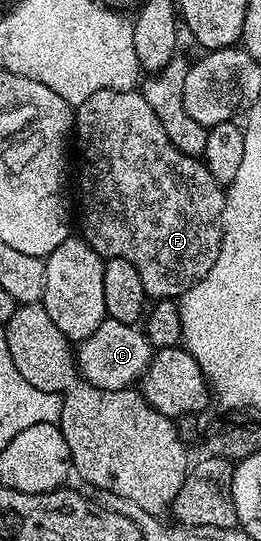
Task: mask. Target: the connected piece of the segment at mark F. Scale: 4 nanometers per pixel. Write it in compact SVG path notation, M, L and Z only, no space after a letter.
M135 90L93 92L93 96L89 96L89 100L85 100L77 107L74 116L73 142L76 147L79 145L79 202L83 205L83 211L80 214L78 211L77 222L78 225L79 222L83 225L83 231L81 231L83 241L88 242L104 260L109 258L129 260L129 264L133 264L133 268L137 268L137 272L141 276L141 284L145 284L148 299L173 298L178 300L182 298L189 287L197 284L197 280L201 280L207 275L209 268L213 268L213 260L217 260L217 256L221 252L223 213L227 199L224 183L217 181L213 172L209 172L206 162L198 157L183 154L176 148L173 140L169 140L169 136L165 134L163 121L157 116L157 112L153 112L153 108L149 108L142 93Z

